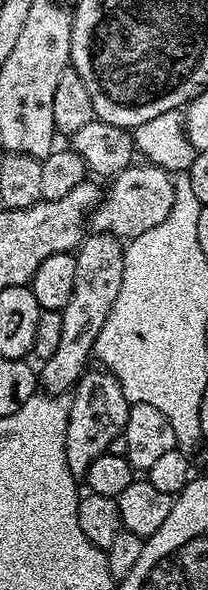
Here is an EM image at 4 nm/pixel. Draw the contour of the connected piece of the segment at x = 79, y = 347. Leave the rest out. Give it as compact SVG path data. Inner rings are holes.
M90 234L83 239L76 249L76 286L72 290L72 298L68 298L68 306L62 308L64 326L60 337L60 347L56 354L48 358L40 368L40 384L47 393L66 394L78 383L78 379L87 371L86 363L92 360L92 353L96 346L96 338L100 338L100 330L112 310L112 302L116 302L116 294L120 294L120 282L126 276L126 258L124 244L117 236L105 234Z

